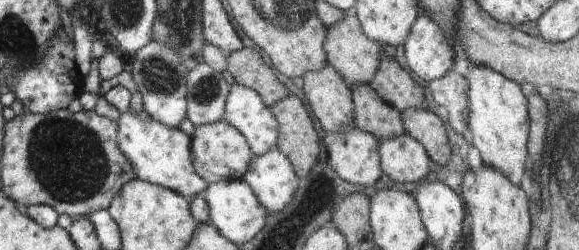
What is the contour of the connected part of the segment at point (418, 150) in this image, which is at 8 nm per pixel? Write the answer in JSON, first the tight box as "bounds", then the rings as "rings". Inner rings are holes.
{"bounds":[378,133,432,183],"rings":[[[406,133],[379,140],[378,151],[382,172],[395,183],[420,181],[432,171],[432,161],[422,144]]]}

